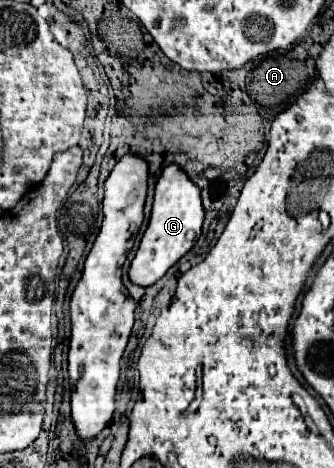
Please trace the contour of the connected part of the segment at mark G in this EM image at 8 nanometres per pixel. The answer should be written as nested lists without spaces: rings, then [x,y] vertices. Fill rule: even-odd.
[[[169,164],[161,172],[155,186],[151,220],[129,268],[131,282],[137,286],[155,284],[183,254],[187,254],[193,248],[195,240],[201,234],[203,216],[205,216],[205,210],[201,204],[199,188],[191,182],[191,178],[177,164]]]

